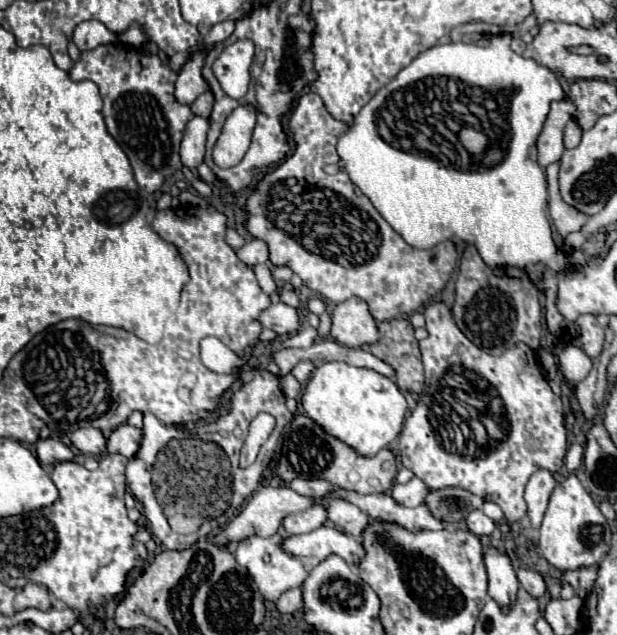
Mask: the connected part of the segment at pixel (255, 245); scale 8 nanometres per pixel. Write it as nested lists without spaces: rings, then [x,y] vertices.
[[[259,238],[249,240],[241,250],[237,250],[237,256],[247,264],[247,266],[255,266],[255,264],[263,264],[269,260],[267,254],[267,244]]]

